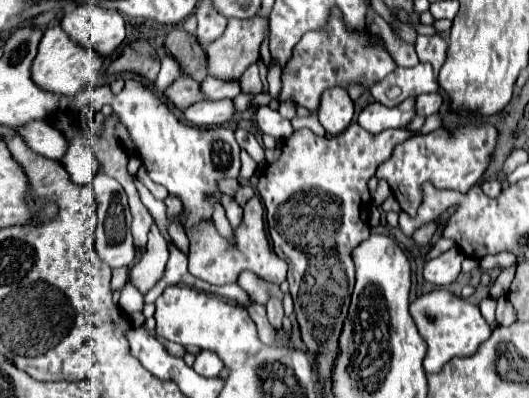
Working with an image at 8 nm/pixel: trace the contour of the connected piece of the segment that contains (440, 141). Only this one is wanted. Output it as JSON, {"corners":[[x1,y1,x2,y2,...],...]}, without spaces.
{"corners":[[489,123,467,125,455,129,453,133,445,129,435,129,429,135,419,135,397,145,391,159,379,165,377,177,385,179,391,185,391,191,399,201,401,209,407,215,415,217,423,197,423,183,431,181,437,189,453,189,459,193,467,193,473,185,477,185,489,165,489,157,495,149,495,141,497,141,497,131]]}

